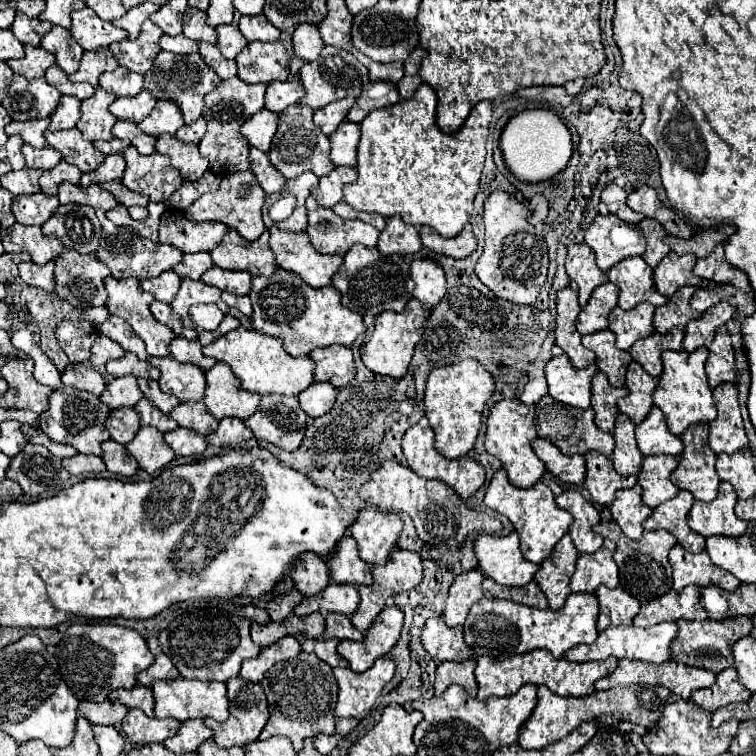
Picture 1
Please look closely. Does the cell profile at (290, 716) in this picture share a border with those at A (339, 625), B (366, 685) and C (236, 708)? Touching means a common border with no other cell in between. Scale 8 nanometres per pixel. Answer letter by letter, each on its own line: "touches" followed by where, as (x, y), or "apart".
A: apart
B: touches (337, 694)
C: touches (268, 708)

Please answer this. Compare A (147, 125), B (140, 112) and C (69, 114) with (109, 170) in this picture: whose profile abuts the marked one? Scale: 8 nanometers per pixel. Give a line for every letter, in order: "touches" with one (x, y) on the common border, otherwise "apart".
A: apart
B: apart
C: apart

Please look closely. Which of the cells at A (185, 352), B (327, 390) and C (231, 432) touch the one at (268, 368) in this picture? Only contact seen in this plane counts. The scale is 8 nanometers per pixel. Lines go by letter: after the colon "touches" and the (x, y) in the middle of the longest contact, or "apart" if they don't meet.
A: touches (208, 355)
B: touches (306, 388)
C: apart

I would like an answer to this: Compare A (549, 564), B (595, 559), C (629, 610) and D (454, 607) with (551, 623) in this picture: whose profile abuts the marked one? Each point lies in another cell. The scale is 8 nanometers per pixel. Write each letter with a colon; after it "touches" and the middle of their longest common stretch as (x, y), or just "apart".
A: touches (562, 605)
B: touches (583, 591)
C: touches (598, 611)
D: touches (472, 605)

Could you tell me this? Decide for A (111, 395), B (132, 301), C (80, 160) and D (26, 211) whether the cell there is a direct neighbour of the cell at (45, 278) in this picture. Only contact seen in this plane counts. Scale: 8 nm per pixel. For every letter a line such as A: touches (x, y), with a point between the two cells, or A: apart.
A: apart
B: apart
C: apart
D: apart

